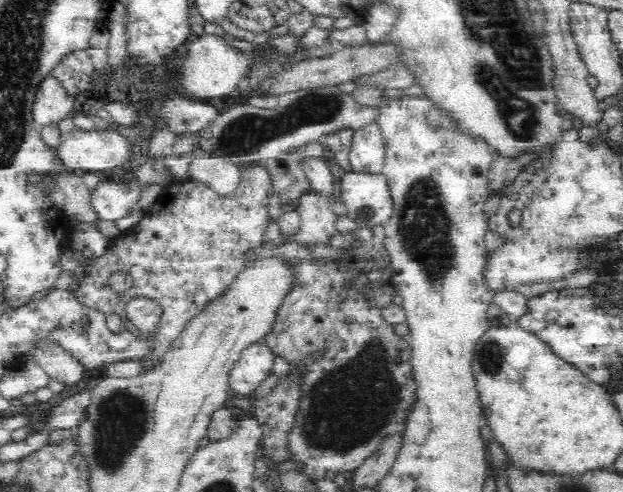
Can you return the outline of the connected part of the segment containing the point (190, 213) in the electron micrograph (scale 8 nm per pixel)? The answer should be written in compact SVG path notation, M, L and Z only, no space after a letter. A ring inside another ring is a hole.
M267 162L245 163L240 167L240 178L235 191L229 195L219 195L207 184L199 183L187 178L184 181L172 180L171 184L163 187L163 192L155 199L151 207L146 211L143 220L133 229L121 232L111 240L103 256L97 257L83 276L81 285L74 296L81 305L91 310L103 313L105 318L109 314L118 314L126 326L126 330L139 334L139 329L129 321L126 308L129 301L134 298L148 298L159 302L163 314L158 324L156 334L156 349L146 358L144 367L151 367L159 362L159 359L167 352L169 344L179 336L186 322L189 322L197 312L207 306L209 300L216 298L235 278L239 270L243 270L243 262L246 262L244 254L249 249L264 245L263 234L266 227L273 220L268 212L268 200L273 190L274 180ZM115 272L125 272L133 278L133 286L123 292L114 292L109 286L109 278Z

